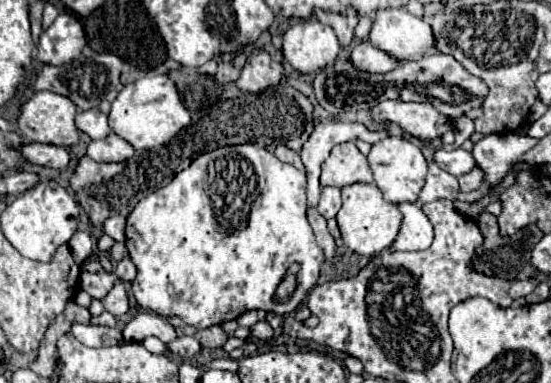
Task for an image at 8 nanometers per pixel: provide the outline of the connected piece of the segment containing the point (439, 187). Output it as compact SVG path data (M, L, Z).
M434 162L428 166L428 178L426 178L426 186L420 192L420 204L426 202L434 202L440 198L448 198L448 200L466 200L466 202L476 202L482 200L486 192L482 190L474 190L468 194L458 192L458 184L456 178L452 174L448 174L446 170L438 168Z

